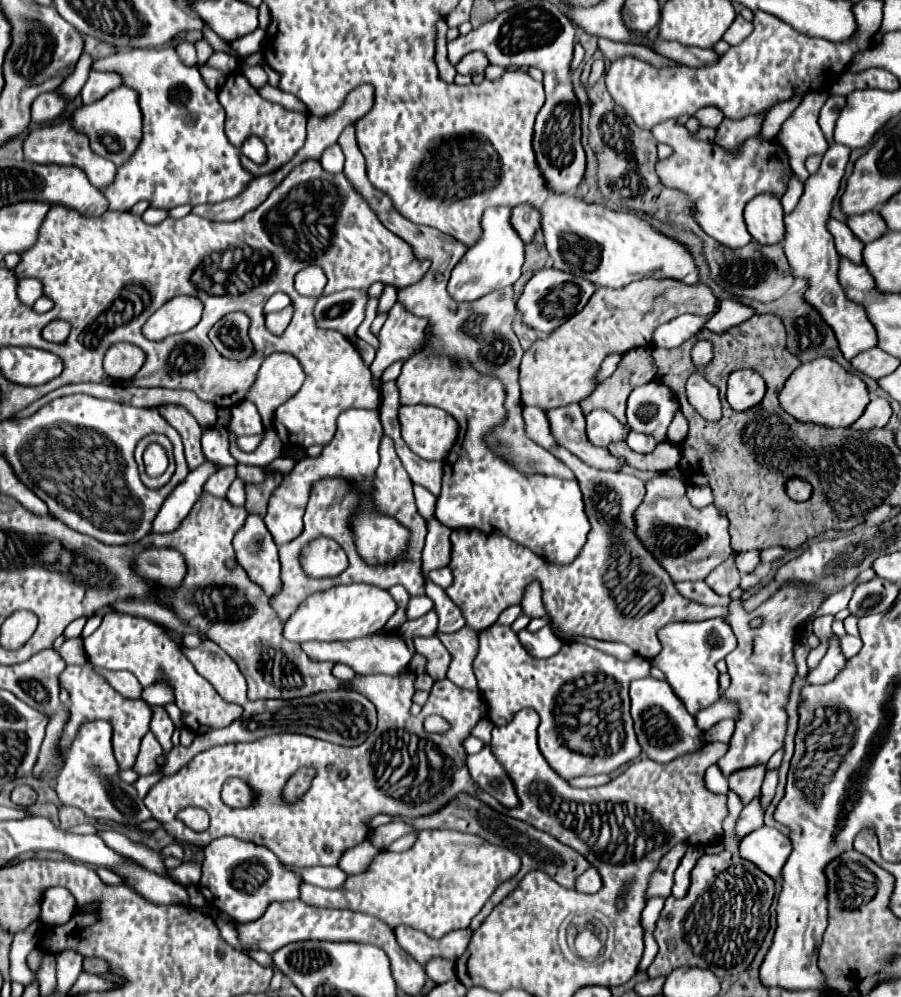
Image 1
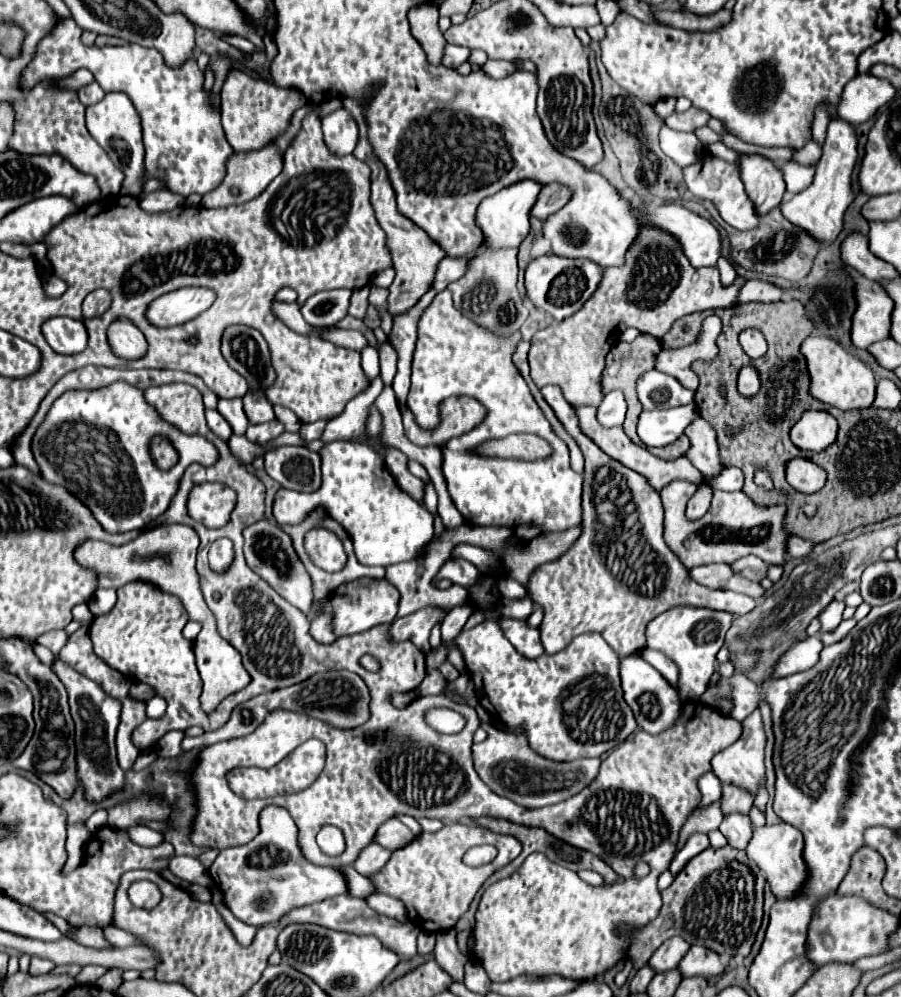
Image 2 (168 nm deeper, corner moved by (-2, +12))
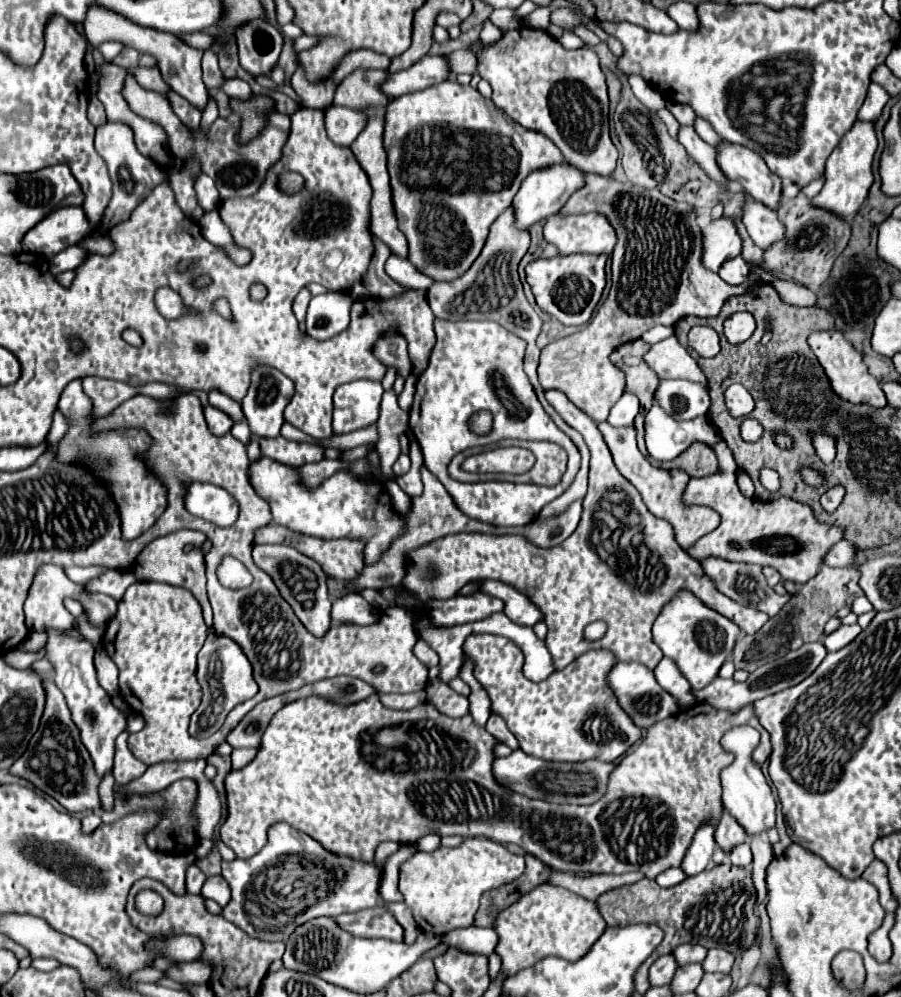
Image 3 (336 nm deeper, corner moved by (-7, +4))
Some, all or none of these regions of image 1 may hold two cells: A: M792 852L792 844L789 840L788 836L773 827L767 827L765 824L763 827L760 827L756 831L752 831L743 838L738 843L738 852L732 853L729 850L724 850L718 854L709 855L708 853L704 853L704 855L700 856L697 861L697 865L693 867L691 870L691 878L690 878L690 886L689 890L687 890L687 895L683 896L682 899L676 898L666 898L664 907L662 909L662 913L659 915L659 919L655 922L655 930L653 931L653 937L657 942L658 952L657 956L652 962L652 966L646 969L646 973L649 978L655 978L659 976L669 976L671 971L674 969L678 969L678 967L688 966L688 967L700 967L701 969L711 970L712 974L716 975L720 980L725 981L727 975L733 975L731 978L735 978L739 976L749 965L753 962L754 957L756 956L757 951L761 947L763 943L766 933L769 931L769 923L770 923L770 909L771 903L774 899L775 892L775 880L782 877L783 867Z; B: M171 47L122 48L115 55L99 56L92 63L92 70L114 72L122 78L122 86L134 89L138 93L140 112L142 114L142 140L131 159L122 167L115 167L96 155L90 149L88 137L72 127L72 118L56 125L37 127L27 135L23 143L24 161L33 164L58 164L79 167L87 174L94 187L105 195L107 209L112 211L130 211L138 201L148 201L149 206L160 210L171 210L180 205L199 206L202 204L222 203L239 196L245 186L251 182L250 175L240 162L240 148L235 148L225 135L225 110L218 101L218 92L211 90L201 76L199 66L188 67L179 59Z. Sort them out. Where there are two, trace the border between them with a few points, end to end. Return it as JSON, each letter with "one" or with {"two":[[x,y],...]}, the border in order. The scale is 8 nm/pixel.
{"A":{"two":[[736,853],[750,860],[774,880]]},"B":{"two":[[118,168],[114,178],[102,191]]}}

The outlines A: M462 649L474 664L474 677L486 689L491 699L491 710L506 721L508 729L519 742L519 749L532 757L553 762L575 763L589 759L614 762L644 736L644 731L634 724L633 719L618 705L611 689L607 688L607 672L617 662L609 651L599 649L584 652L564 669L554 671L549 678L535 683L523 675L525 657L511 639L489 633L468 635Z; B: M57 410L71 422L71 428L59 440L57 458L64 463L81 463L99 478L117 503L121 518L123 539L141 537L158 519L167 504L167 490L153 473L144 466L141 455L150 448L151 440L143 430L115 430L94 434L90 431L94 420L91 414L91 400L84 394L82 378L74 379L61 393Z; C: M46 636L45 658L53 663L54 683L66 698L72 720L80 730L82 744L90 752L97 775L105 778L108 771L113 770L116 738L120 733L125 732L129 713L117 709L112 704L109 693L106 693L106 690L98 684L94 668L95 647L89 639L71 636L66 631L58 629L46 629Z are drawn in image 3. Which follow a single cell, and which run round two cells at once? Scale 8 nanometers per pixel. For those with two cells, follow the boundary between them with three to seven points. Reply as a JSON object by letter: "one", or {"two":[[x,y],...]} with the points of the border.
{"A":"one","B":"one","C":"one"}

